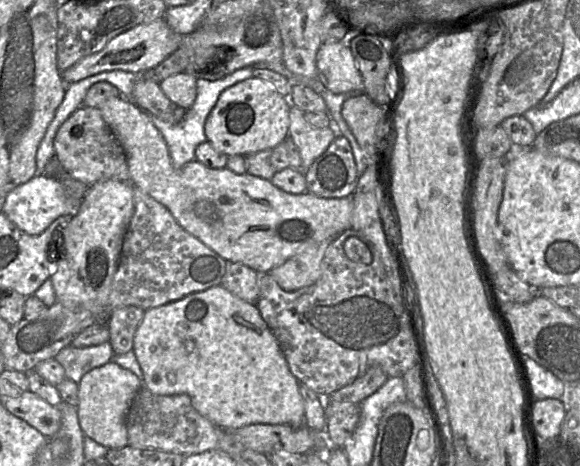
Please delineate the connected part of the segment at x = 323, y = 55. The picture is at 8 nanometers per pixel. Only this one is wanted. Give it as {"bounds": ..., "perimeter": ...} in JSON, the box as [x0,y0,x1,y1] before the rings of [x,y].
{"bounds":[316,43,364,92],"perimeter":[[[323,43],[316,57],[317,77],[331,92],[364,91],[361,73],[350,46]]]}

